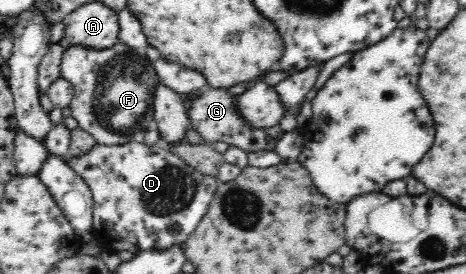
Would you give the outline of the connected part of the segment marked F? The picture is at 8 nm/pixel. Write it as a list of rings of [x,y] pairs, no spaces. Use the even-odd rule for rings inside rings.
[[[121,43],[107,50],[89,50],[82,46],[66,49],[61,60],[61,77],[73,83],[75,95],[70,106],[71,117],[77,120],[78,128],[91,135],[97,144],[106,146],[128,144],[140,138],[151,124],[151,109],[153,108],[153,91],[158,83],[154,63],[146,57],[146,46],[141,50],[133,50]]]

